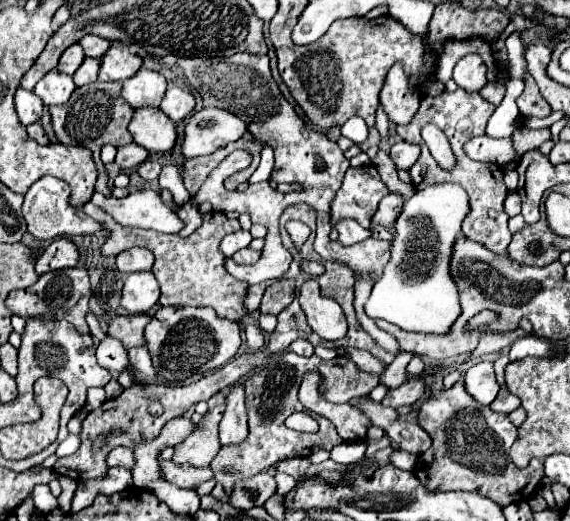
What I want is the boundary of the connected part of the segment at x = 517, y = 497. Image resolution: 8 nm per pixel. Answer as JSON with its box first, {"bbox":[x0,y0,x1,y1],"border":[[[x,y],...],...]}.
{"bbox":[415,379,543,505],"border":[[[463,379],[451,389],[441,389],[425,399],[419,407],[417,423],[433,439],[431,449],[419,455],[415,477],[431,491],[451,491],[451,489],[475,489],[499,505],[509,505],[515,501],[527,501],[537,493],[543,477],[543,463],[533,459],[525,469],[515,467],[509,459],[509,447],[517,439],[517,429],[505,413],[495,413],[485,405],[479,405],[467,393]]]}

